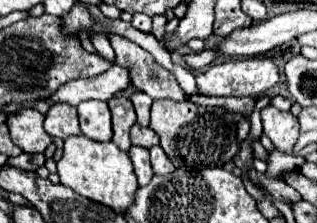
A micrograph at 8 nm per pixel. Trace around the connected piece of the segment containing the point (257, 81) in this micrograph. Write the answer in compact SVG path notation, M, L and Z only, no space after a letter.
M267 57L231 59L221 65L211 65L195 79L203 95L259 97L279 81L279 69Z

